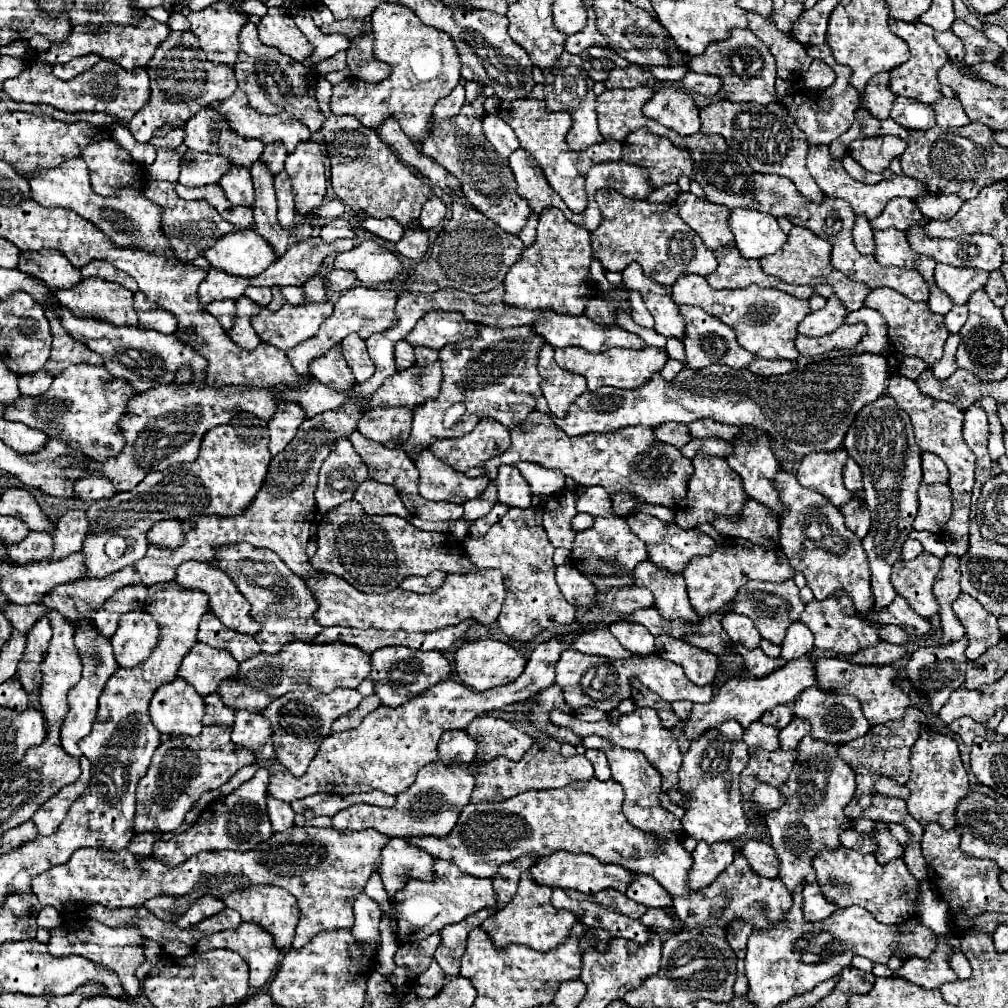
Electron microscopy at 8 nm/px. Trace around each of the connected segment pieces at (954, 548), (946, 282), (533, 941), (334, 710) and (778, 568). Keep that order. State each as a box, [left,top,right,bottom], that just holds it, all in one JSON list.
[[888,375,976,555],[934,263,988,305],[480,877,576,951],[264,689,362,777],[682,537,794,617]]

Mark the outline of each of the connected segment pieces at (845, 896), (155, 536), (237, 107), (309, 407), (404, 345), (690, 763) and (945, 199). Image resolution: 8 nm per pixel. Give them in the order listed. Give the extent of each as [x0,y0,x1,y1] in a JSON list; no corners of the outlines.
[[812,847,918,925],[148,519,184,549],[216,89,310,153],[278,381,352,417],[394,341,414,369],[680,721,748,843],[916,195,962,219]]

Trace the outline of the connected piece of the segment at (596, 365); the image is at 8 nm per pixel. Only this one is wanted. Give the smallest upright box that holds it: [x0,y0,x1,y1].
[554,347,668,391]

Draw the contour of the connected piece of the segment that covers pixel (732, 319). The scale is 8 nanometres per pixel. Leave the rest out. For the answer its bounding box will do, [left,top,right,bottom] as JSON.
[672,277,810,361]

